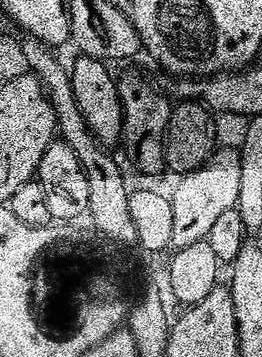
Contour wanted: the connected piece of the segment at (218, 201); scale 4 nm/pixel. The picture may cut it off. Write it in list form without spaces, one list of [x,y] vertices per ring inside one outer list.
[[[235,149],[217,153],[201,170],[183,175],[171,195],[174,208],[174,240],[172,250],[190,248],[190,244],[207,242],[214,223],[226,212],[236,208],[238,192],[242,185],[242,160]]]

